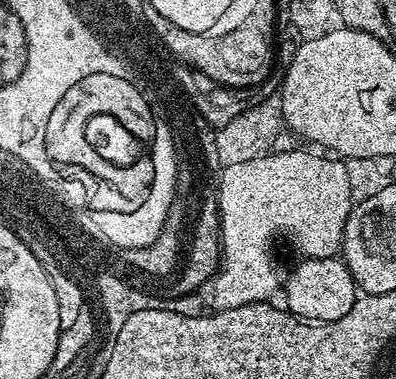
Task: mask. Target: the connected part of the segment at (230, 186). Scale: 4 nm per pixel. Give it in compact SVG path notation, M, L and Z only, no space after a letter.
M279 148L259 159L248 160L245 164L229 164L222 167L218 175L220 178L217 201L223 256L211 282L211 289L213 288L215 292L213 298L215 310L241 308L245 304L274 299L275 289L278 286L280 289L281 286L281 274L279 278L271 245L274 244L278 234L288 234L296 252L303 258L334 258L340 253L343 245L343 229L353 205L347 164L346 161L307 150Z

